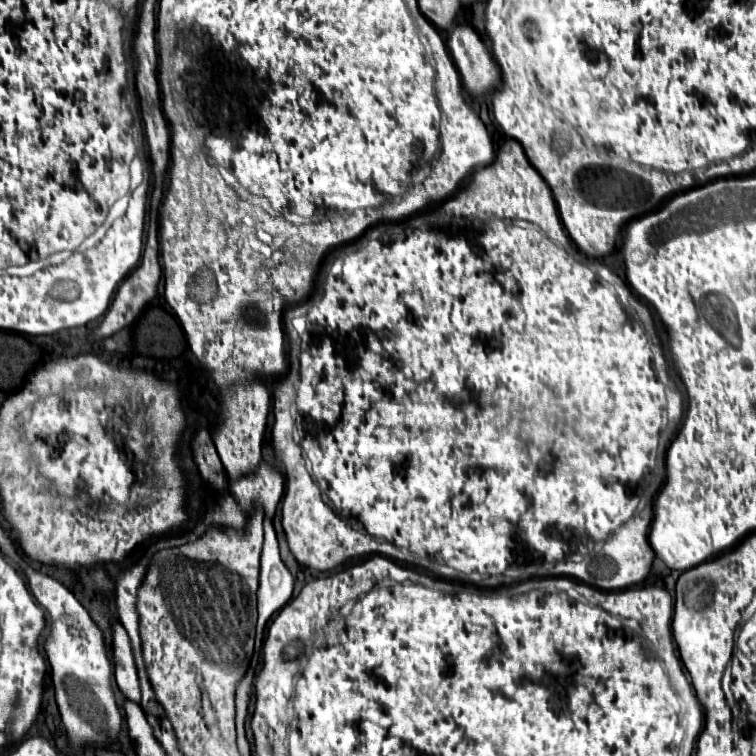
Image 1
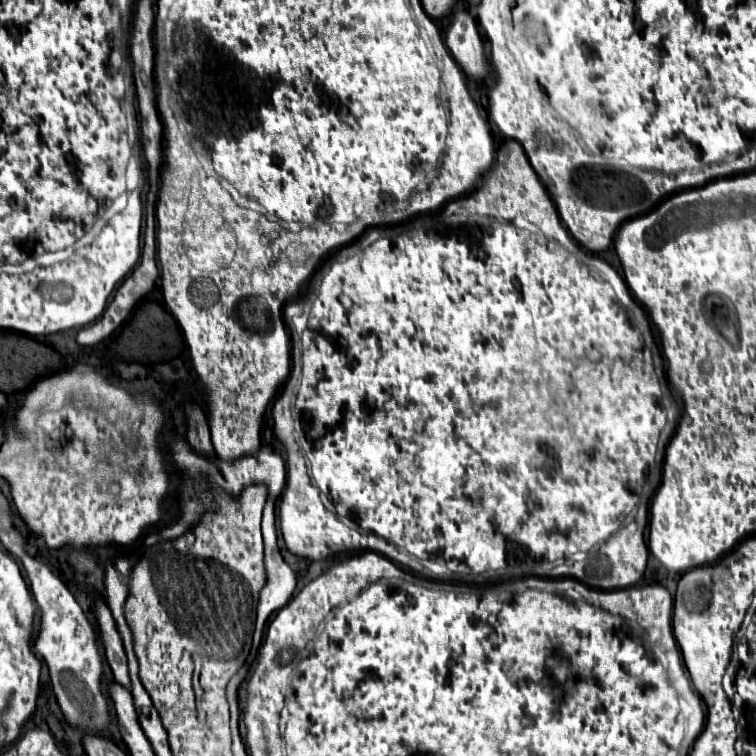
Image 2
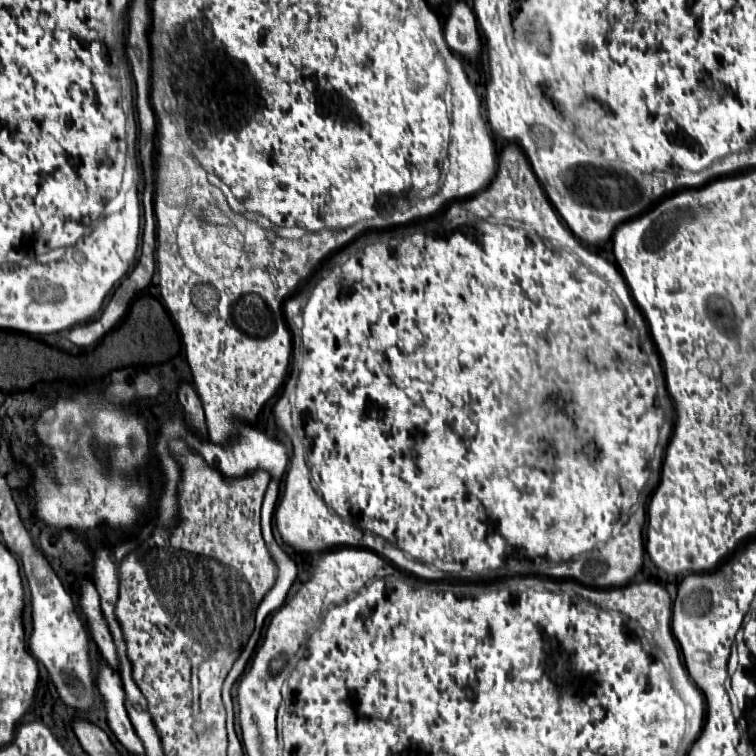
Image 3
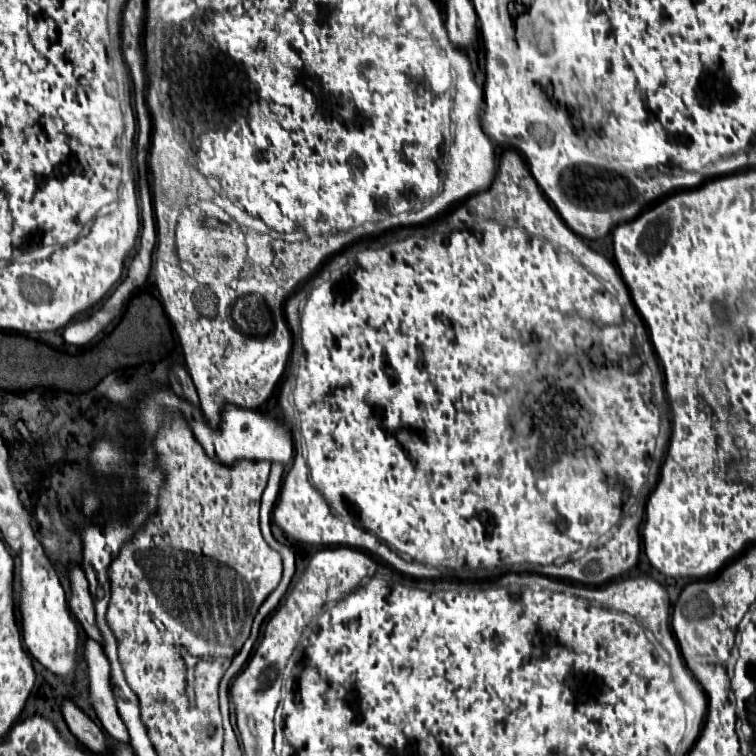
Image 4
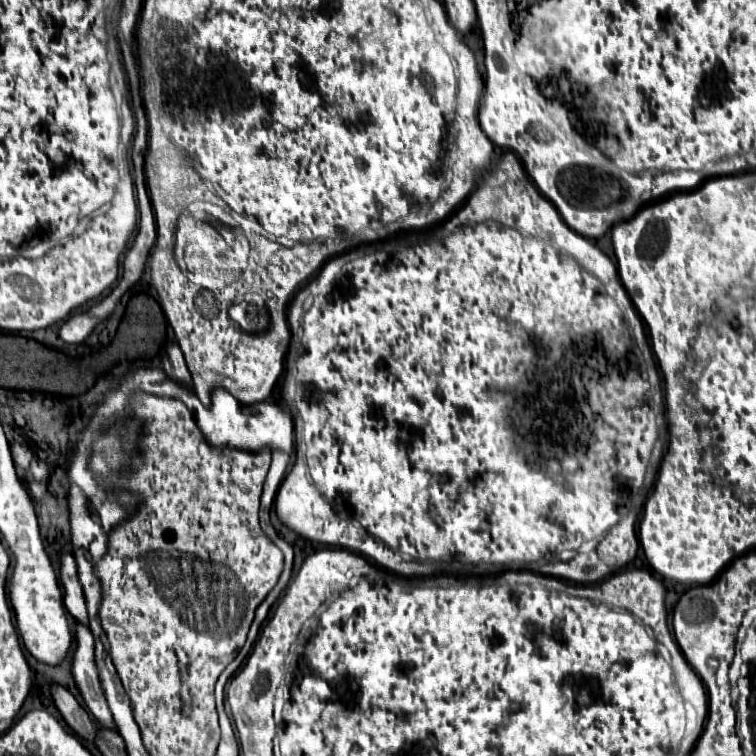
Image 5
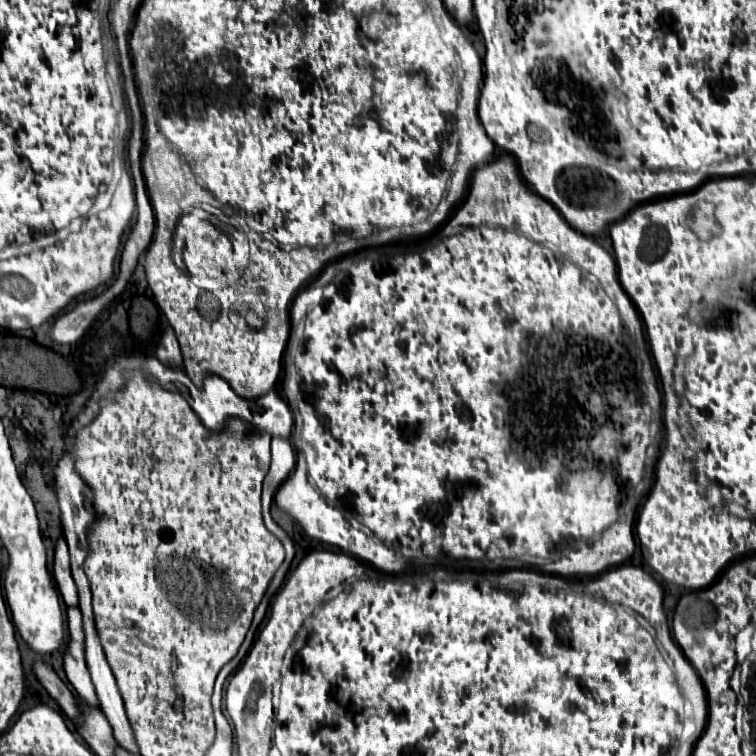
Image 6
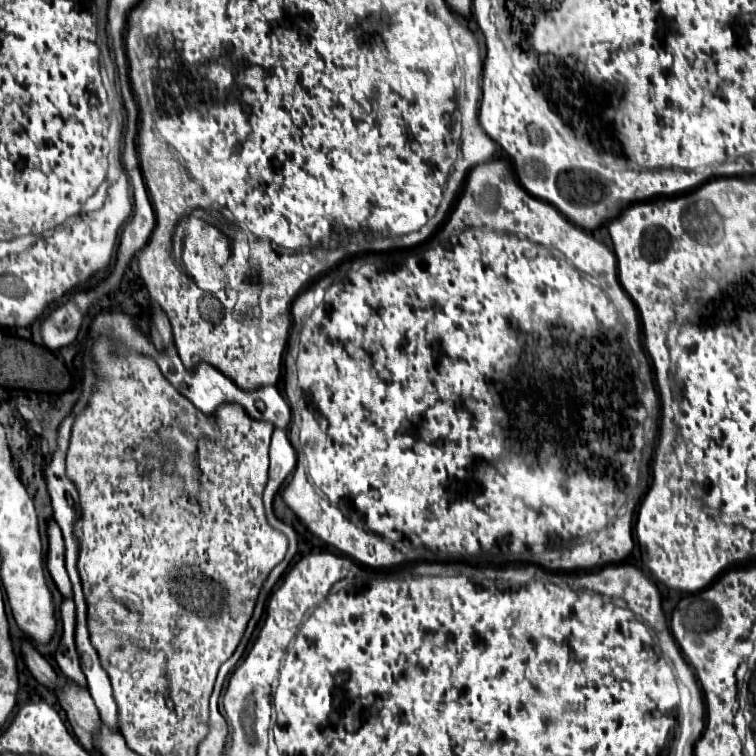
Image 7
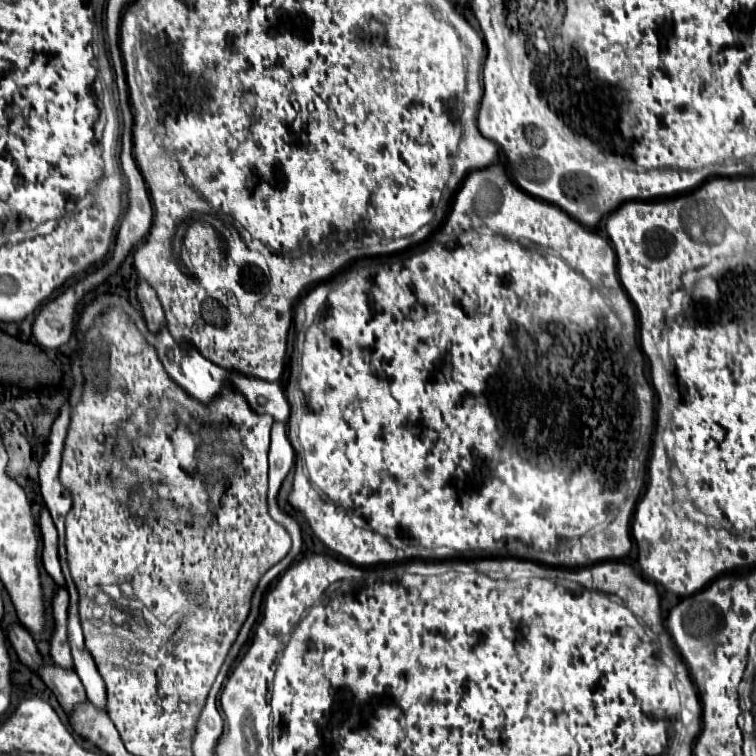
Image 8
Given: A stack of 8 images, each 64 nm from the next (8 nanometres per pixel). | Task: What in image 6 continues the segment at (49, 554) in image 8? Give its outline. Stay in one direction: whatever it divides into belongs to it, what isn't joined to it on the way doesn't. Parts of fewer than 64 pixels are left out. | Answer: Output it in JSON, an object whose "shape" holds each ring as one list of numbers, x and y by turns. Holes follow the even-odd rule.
{"shape":[[62,536,56,540,54,548,54,580,58,584,58,590,66,602,66,606,78,606,78,590,70,574,70,560,68,560,68,548]]}

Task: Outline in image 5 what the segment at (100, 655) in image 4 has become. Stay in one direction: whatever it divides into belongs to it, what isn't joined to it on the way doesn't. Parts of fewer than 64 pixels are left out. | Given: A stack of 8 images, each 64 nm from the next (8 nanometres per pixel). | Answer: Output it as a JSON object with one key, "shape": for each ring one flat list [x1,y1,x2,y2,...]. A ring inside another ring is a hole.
{"shape":[[76,620,74,632,76,632,76,650,72,656,72,678,86,702,88,710,92,712,92,716,100,724,116,730,116,726,112,722,112,714,104,700,100,682,98,682,98,672,96,672,96,664,94,664,94,638,92,638,88,626,84,626,78,620]]}

